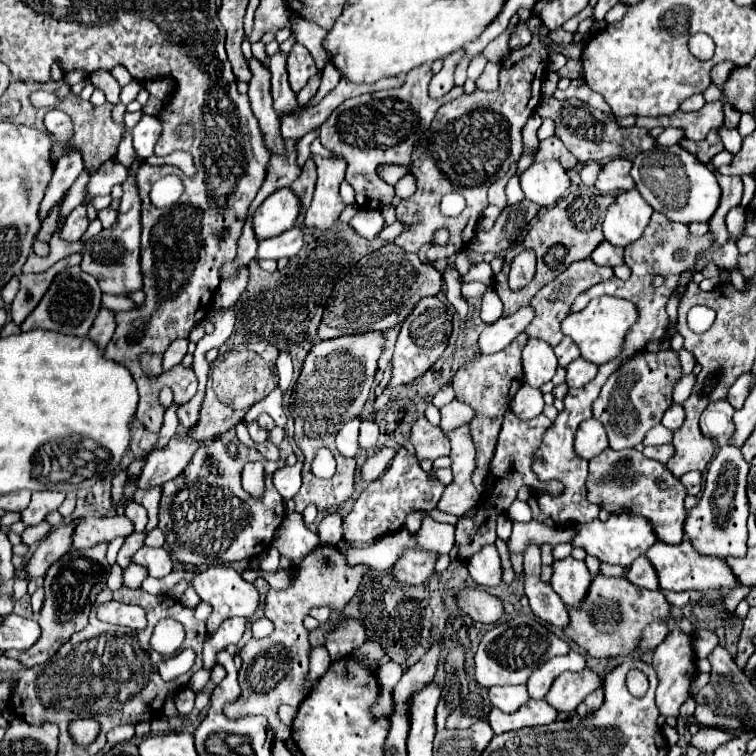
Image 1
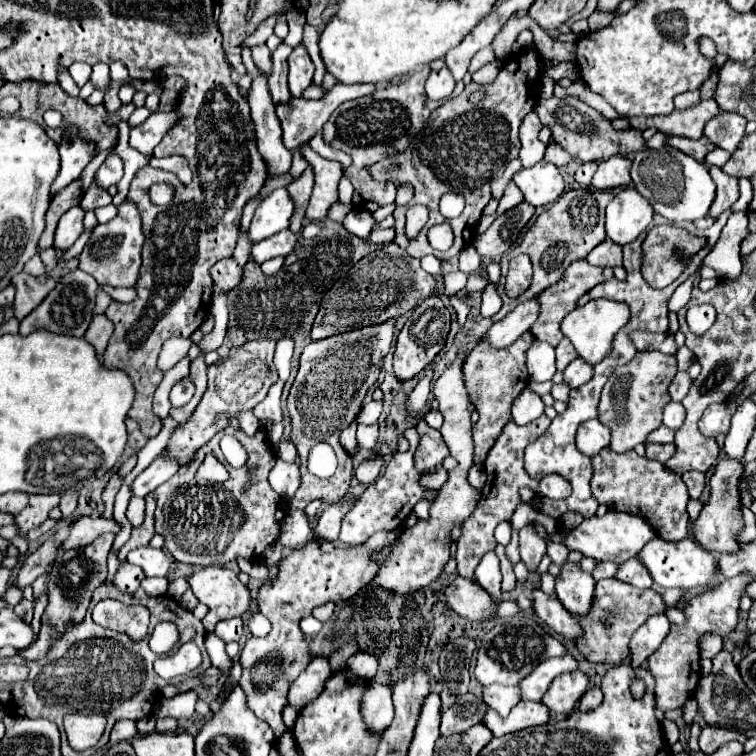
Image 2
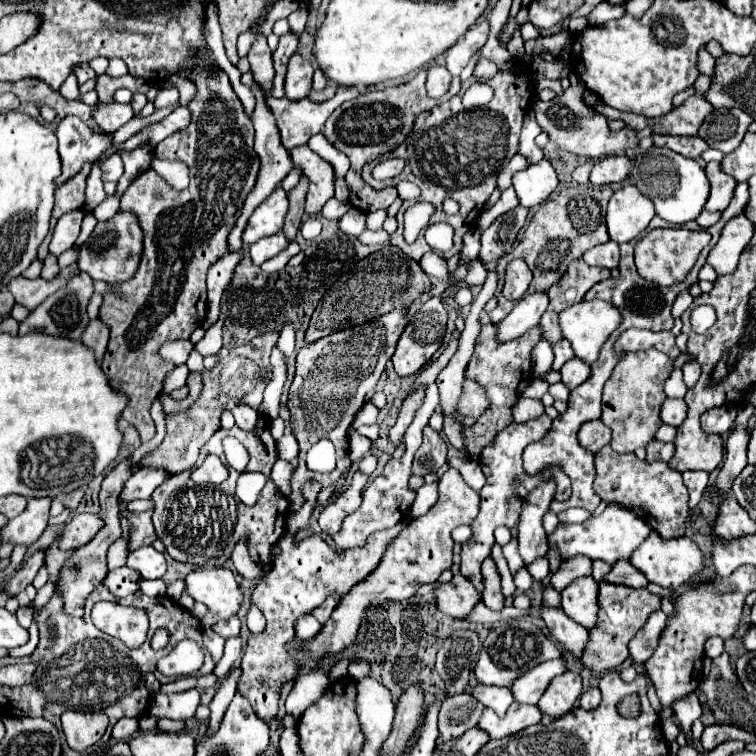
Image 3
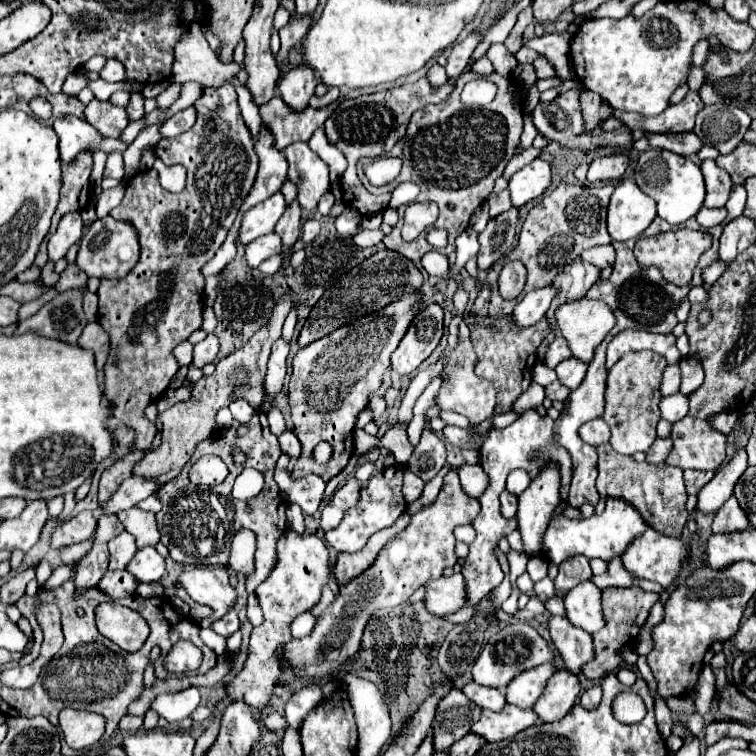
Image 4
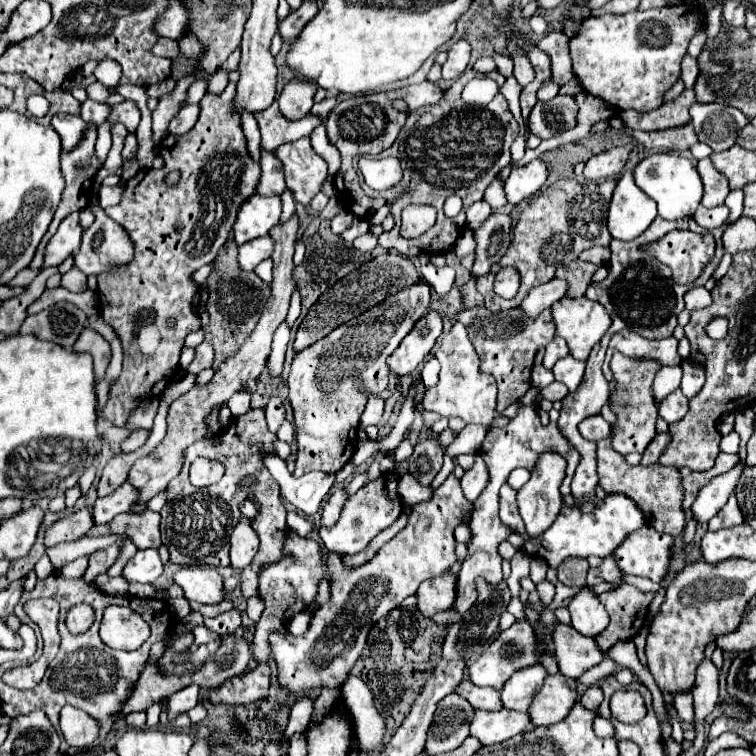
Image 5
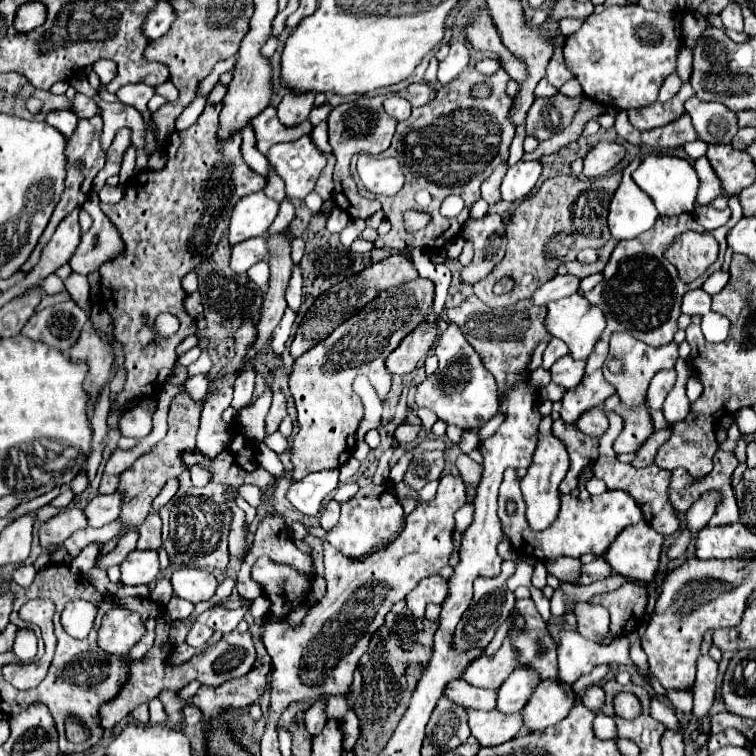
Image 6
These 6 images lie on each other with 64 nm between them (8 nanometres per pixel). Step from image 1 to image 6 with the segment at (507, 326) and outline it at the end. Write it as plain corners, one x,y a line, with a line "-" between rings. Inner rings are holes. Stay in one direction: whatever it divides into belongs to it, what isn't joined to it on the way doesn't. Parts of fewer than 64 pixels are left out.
556,274
552,280
548,280
542,288
538,288
532,296
532,302
538,304
538,306
546,306
548,302
552,300
558,300
558,298
566,298
574,292
578,292
580,288
580,278
578,276
560,276

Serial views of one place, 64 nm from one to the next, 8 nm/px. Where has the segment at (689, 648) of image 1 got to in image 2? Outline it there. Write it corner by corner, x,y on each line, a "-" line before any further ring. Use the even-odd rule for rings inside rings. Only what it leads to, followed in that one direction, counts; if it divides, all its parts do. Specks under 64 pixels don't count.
734,576
730,580
724,580
712,590
706,590
704,594
698,594
690,598
682,612
686,616
686,622
682,626
672,624
668,636
660,644
660,648
648,658
648,670
652,672
656,680
656,704
658,708
674,710
680,708
690,696
694,696
694,690
700,682
700,638
704,634
730,634
738,624
738,610
740,610
740,598
748,584
752,582
750,576

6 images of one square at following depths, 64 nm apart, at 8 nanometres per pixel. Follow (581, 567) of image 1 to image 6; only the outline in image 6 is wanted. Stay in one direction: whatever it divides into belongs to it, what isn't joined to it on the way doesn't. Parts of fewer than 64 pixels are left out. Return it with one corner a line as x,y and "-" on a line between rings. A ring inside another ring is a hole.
580,602
576,606
576,618
578,618
578,634
600,642
610,634
610,614
602,606
592,606
588,602

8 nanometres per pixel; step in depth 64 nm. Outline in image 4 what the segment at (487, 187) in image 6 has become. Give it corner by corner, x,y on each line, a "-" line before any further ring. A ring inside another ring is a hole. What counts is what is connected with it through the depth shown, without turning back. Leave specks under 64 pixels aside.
492,192
486,204
490,206
490,216
492,216
492,218
494,218
494,216
498,216
500,212
504,212
504,210
510,210
510,208
512,208
510,194
508,194
508,192
498,192
498,194
494,194
494,192

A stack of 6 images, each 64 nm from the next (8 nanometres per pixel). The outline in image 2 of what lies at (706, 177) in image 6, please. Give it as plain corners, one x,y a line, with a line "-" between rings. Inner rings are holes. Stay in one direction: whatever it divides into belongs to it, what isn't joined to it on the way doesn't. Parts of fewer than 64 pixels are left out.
710,166
708,170
710,170
710,176
716,184
716,198
714,198
714,204
708,214
712,218
718,218
724,210
728,210
738,200
738,180
724,174
718,166

